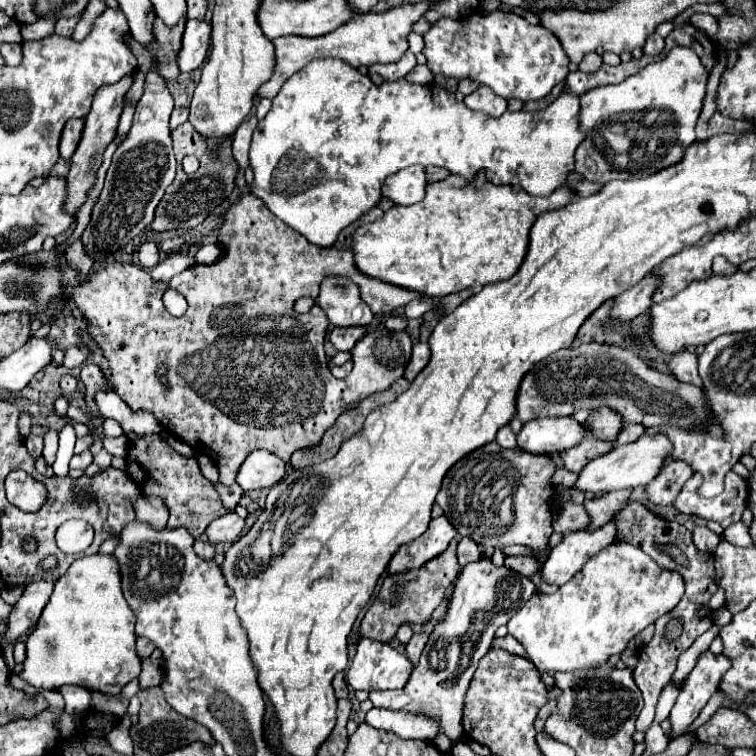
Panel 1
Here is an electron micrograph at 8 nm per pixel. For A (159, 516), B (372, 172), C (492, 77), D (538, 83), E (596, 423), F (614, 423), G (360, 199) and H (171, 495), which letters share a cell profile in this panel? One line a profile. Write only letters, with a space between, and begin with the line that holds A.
A
B G
C D
E F
H

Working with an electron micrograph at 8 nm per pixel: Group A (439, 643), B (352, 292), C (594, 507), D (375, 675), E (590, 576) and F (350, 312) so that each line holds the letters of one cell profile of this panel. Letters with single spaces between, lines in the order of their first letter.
A
B F
C
D
E

